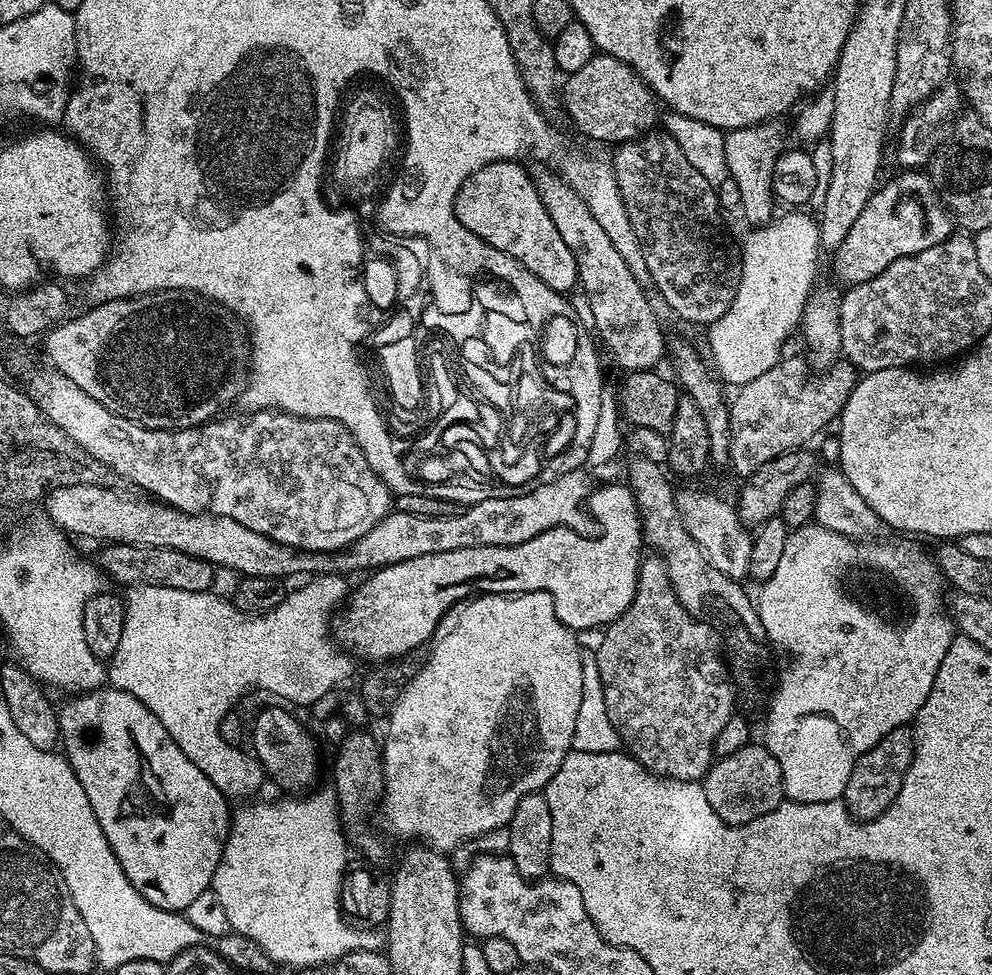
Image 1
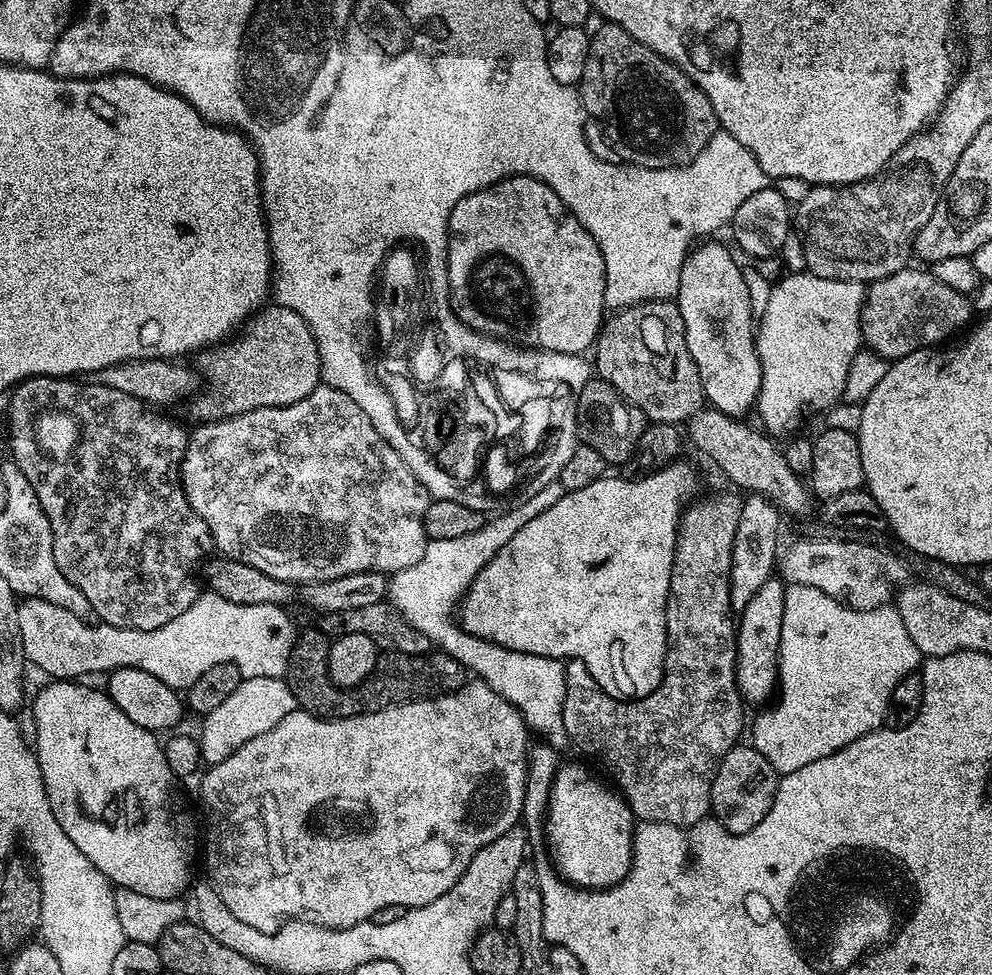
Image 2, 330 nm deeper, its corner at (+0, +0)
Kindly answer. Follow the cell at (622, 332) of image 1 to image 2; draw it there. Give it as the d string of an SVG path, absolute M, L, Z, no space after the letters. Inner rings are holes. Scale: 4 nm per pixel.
M697 414L687 421L686 436L704 456L709 456L724 471L724 476L737 489L745 488L748 494L764 496L771 504L775 504L781 513L800 516L808 508L810 488L805 477L794 474L786 463L783 451L778 447L771 435L765 434L759 427L751 428L741 419L732 416Z

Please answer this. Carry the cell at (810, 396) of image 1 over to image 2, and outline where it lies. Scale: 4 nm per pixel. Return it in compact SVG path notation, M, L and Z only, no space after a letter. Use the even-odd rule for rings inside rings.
M735 491L716 492L705 500L696 498L681 511L680 525L676 531L676 549L672 555L672 573L670 574L670 590L668 591L668 609L666 610L666 630L668 631L668 653L664 659L664 677L662 682L646 698L641 700L626 701L616 700L608 696L594 682L590 670L580 660L570 660L565 663L566 694L565 705L562 706L562 722L566 726L566 734L569 735L571 743L582 751L597 756L606 767L612 771L615 787L619 789L628 806L632 810L633 817L637 821L649 824L673 824L679 828L689 828L699 820L709 815L712 807L712 776L720 764L720 759L737 747L740 731L745 731L744 708L740 691L736 689L736 629L737 625L733 620L732 603L730 602L730 566L732 565L732 551L734 550L734 534L738 530L738 514L742 514L743 499Z

